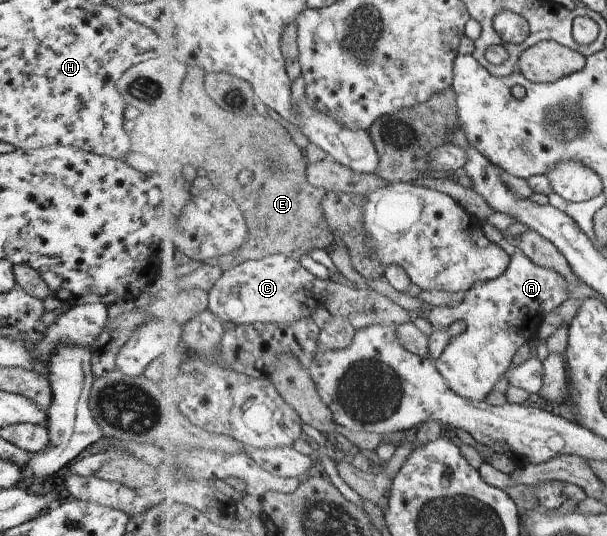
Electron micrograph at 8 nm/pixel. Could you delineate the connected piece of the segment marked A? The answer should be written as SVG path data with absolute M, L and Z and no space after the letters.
M516 251L502 276L477 282L464 292L461 303L424 304L418 316L429 320L435 330L446 330L459 319L466 323L464 332L451 337L443 355L435 361L450 388L470 401L485 401L511 368L515 353L527 341L537 340L541 321L570 298L567 283L559 271L536 265L530 257Z

